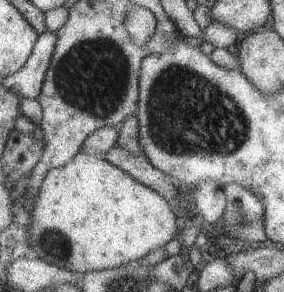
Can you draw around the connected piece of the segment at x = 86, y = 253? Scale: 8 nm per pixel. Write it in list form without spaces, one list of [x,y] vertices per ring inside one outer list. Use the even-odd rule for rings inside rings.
[[[82,151],[68,165],[51,169],[46,175],[42,191],[34,201],[30,242],[38,258],[87,274],[116,269],[131,261],[143,261],[150,251],[164,248],[172,239],[179,238],[182,226],[176,209],[160,193],[100,155]]]

